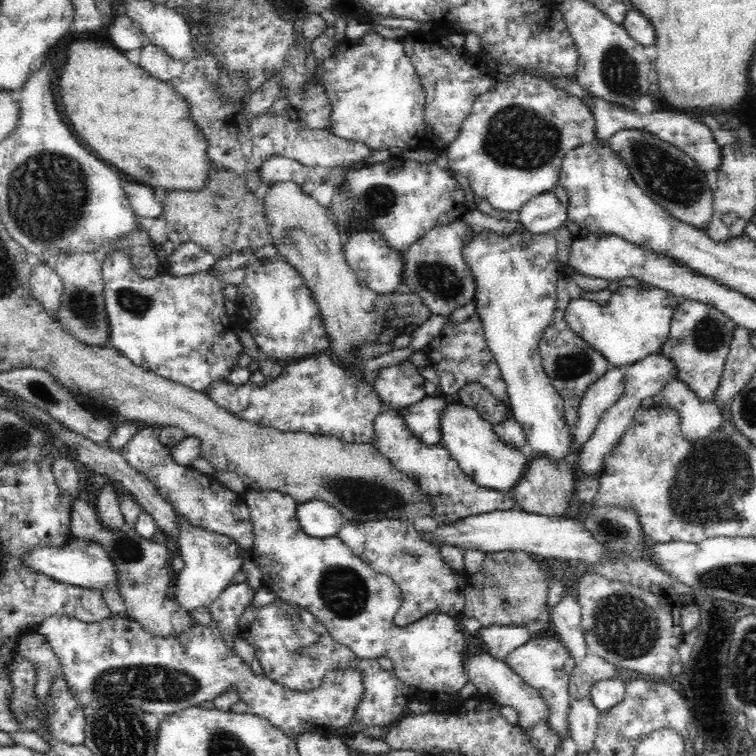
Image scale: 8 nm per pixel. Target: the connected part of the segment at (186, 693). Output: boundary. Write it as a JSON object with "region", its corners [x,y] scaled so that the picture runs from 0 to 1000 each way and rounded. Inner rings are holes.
{"region":[[[71,813],[61,817],[50,828],[56,839],[79,873],[82,892],[99,925],[108,930],[111,944],[116,939],[161,929],[201,944],[228,944],[243,935],[262,934],[266,929],[283,927],[299,913],[312,913],[317,926],[325,929],[329,940],[339,947],[353,950],[360,959],[370,963],[384,976],[401,971],[439,972],[444,966],[458,963],[474,943],[481,922],[480,888],[474,884],[444,885],[425,896],[425,903],[407,914],[389,914],[354,897],[352,890],[337,892],[333,881],[323,876],[307,860],[307,852],[295,844],[290,824],[280,819],[275,828],[257,821],[245,835],[226,836],[224,840],[206,840],[193,835],[189,825],[179,819],[148,813],[134,823],[107,823],[91,813]]]}

